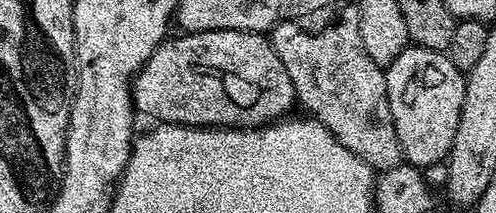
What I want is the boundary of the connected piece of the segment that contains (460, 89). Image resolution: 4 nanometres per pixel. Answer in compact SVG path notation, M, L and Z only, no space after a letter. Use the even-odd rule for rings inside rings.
M411 44L392 64L385 66L386 90L396 135L400 139L402 156L411 165L425 167L445 162L450 156L450 148L456 139L456 127L460 123L460 111L464 107L466 77L457 69L445 52L426 49L423 45Z

